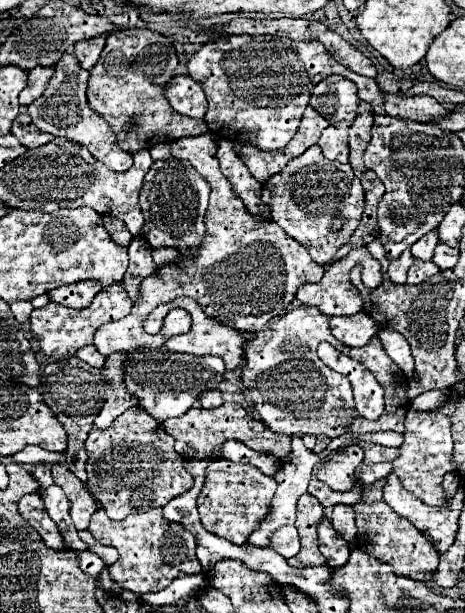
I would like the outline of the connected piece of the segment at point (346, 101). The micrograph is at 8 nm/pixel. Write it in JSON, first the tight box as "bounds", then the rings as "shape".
{"bounds":[310,76,358,122],"shape":[[[328,76],[320,84],[314,86],[310,96],[310,106],[330,120],[336,122],[352,122],[358,114],[358,96],[356,84],[344,76]]]}

